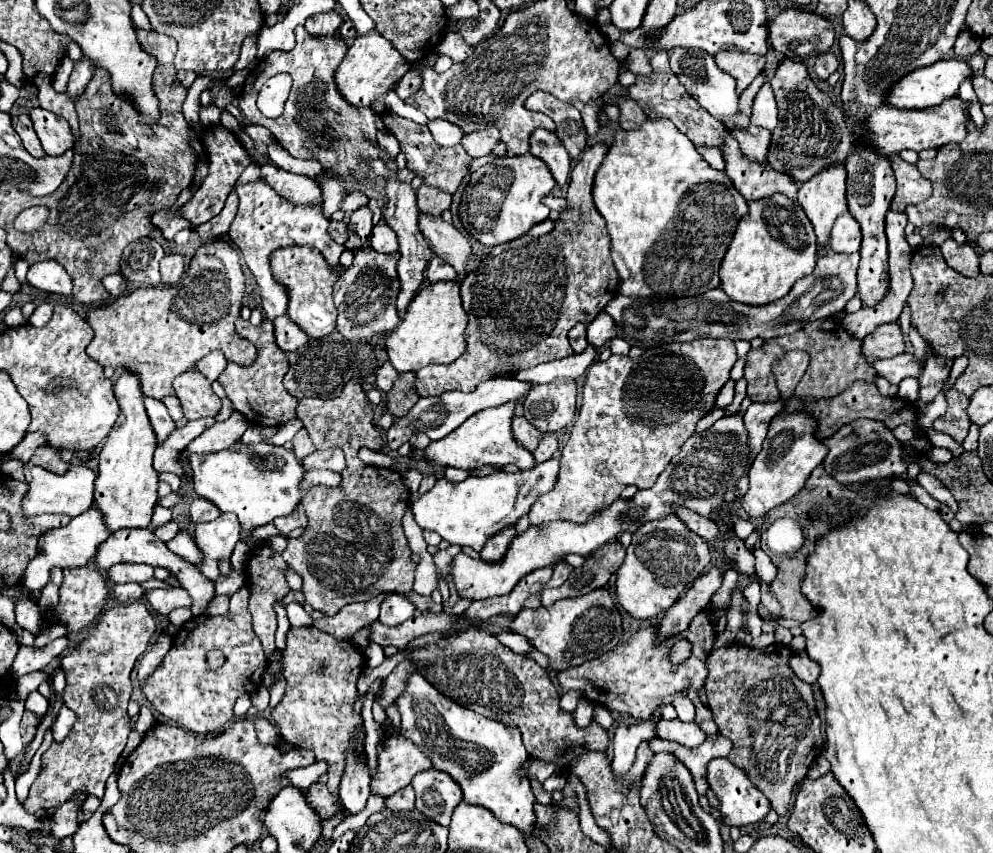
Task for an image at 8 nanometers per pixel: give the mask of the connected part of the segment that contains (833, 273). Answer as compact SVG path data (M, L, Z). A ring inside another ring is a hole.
M829 253L825 257L819 257L817 267L811 275L799 279L795 283L795 289L783 301L775 301L771 305L763 307L753 307L753 305L743 305L735 303L725 295L723 289L711 289L703 295L683 299L689 303L705 303L705 331L697 331L699 337L713 337L713 339L745 339L751 341L755 337L761 339L773 339L779 335L791 335L799 331L805 323L817 321L817 319L827 319L841 311L845 303L857 293L857 263L859 263L859 253L851 255L841 255L841 253Z

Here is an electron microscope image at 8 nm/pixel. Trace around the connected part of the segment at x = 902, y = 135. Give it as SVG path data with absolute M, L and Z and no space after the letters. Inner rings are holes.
M951 97L947 101L943 101L943 105L931 107L931 109L899 109L899 107L881 107L875 109L875 113L871 113L871 117L867 119L867 125L871 125L871 133L867 137L867 141L871 145L875 145L875 149L879 149L879 153L899 153L903 149L913 149L913 151L923 151L923 149L939 149L947 143L959 143L967 137L967 125L965 121L969 121L969 105L965 101L961 101L959 97Z

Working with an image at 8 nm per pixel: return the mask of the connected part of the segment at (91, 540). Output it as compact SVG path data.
M97 507L87 509L87 513L77 515L69 521L69 525L65 527L57 527L57 529L49 529L43 535L39 535L39 543L37 543L37 555L31 561L31 565L27 567L27 573L23 575L23 583L29 585L29 589L43 589L49 579L51 579L51 571L55 567L59 569L77 569L77 567L85 567L89 563L89 559L95 555L95 549L107 539L109 529L103 523L103 513Z

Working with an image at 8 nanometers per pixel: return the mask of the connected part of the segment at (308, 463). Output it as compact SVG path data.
M325 449L325 451L315 451L303 459L305 471L309 469L331 469L331 471L343 471L345 469L345 455L341 449Z

